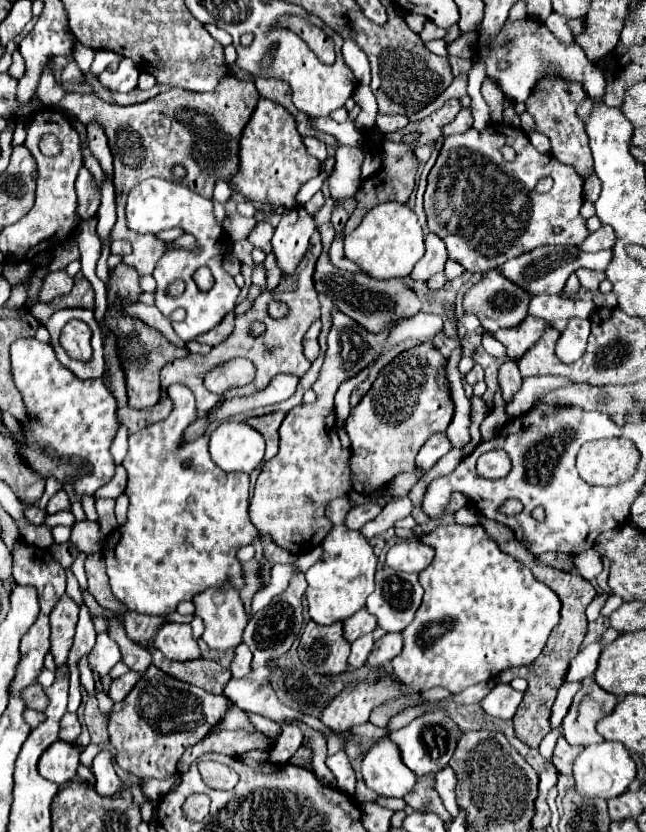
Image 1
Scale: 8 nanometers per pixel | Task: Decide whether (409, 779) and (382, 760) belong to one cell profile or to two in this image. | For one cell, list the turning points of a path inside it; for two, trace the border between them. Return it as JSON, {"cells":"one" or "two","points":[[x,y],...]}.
{"cells":"one","points":[[396,770]]}

